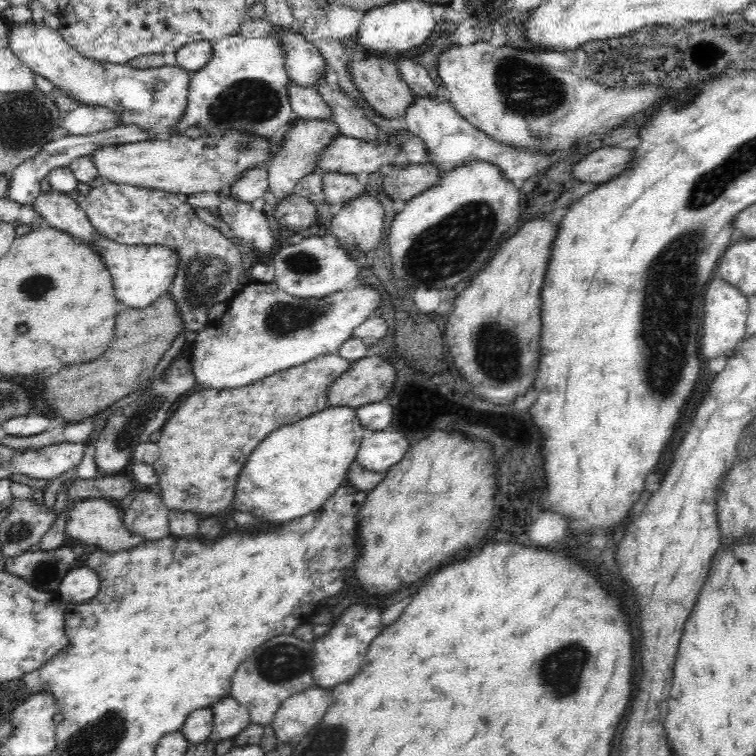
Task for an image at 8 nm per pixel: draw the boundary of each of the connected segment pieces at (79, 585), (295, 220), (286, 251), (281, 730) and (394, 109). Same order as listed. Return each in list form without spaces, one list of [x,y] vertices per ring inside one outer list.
[[[88,566],[70,569],[59,584],[59,595],[68,604],[77,605],[97,595],[101,582],[99,576]]]
[[[288,194],[276,200],[274,216],[281,226],[294,226],[294,230],[304,230],[316,220],[316,209],[309,198]]]
[[[320,236],[304,238],[300,244],[280,248],[274,254],[274,283],[288,293],[300,299],[324,299],[346,287],[353,285],[358,278],[358,257],[350,254],[346,247],[330,238],[322,240]]]
[[[318,686],[290,696],[270,722],[278,742],[300,742],[322,720],[330,706],[329,691]]]
[[[366,56],[361,59],[348,60],[346,69],[350,73],[353,86],[356,86],[360,95],[364,97],[364,101],[372,107],[372,111],[386,118],[398,118],[398,116],[406,115],[406,108],[410,107],[410,102],[414,100],[413,90],[408,87],[406,81],[402,79],[398,67],[394,62],[390,62],[389,58],[378,56]]]

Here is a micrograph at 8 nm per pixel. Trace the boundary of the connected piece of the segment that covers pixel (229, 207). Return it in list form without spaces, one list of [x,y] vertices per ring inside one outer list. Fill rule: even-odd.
[[[228,188],[218,190],[217,195],[219,205],[213,213],[244,243],[260,252],[270,252],[274,238],[268,236],[268,221],[264,212],[255,210],[251,203],[234,198]]]

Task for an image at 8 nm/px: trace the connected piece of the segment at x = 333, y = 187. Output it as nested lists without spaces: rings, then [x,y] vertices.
[[[324,172],[322,175],[322,195],[329,205],[342,206],[348,200],[364,194],[366,188],[358,183],[355,175],[339,174],[338,172]]]

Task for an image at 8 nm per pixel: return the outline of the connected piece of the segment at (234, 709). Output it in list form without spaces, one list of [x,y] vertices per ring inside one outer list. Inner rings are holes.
[[[231,695],[224,696],[216,704],[212,704],[210,709],[213,730],[208,739],[214,743],[224,738],[233,738],[250,726],[248,709]]]

